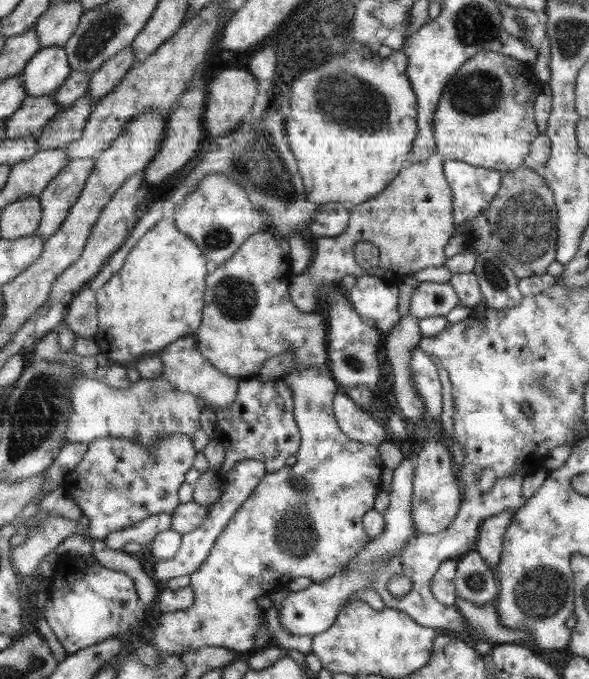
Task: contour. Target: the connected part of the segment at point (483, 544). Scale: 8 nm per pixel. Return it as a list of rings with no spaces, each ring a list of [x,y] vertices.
[[[504,510],[496,516],[484,519],[480,525],[475,549],[493,569],[499,564],[502,555],[502,543],[513,514],[514,512]]]

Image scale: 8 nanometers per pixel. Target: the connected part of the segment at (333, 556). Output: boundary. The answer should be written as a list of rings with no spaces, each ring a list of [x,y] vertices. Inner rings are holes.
[[[322,366],[322,368],[304,368],[304,370],[298,370],[298,372],[290,372],[284,378],[286,386],[290,388],[293,398],[293,414],[297,425],[299,426],[299,432],[301,435],[301,444],[299,452],[295,455],[298,461],[293,466],[285,465],[278,471],[266,473],[266,476],[260,480],[257,488],[250,494],[250,497],[239,510],[234,513],[234,516],[230,518],[230,522],[226,524],[224,532],[218,536],[216,542],[214,542],[214,548],[210,550],[210,555],[204,560],[202,567],[192,573],[190,576],[190,586],[194,590],[194,605],[186,609],[181,614],[160,614],[158,617],[158,626],[154,628],[154,632],[150,631],[150,638],[154,642],[154,646],[161,652],[166,654],[174,654],[174,656],[181,656],[184,650],[198,650],[198,648],[204,648],[204,646],[214,646],[222,648],[231,648],[236,651],[245,651],[254,648],[256,644],[256,636],[260,632],[260,626],[264,624],[265,613],[264,610],[258,605],[258,597],[268,595],[271,591],[281,589],[288,585],[288,582],[293,577],[309,577],[312,582],[317,583],[328,577],[335,579],[335,576],[340,573],[349,563],[350,560],[366,545],[366,541],[369,540],[369,536],[363,527],[363,516],[370,509],[374,508],[377,495],[382,490],[380,476],[384,469],[383,463],[380,459],[378,448],[370,444],[358,443],[351,440],[342,430],[339,428],[337,421],[334,419],[333,413],[333,400],[336,392],[340,391],[340,386],[334,382],[329,369]],[[302,480],[303,490],[299,492],[297,488],[297,481]]]

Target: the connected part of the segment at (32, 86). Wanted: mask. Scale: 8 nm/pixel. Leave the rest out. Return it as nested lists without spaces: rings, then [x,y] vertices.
[[[52,45],[50,47],[42,47],[30,58],[22,71],[20,79],[24,82],[27,89],[27,96],[47,96],[48,94],[54,94],[66,81],[70,73],[70,61],[68,61],[66,49]]]

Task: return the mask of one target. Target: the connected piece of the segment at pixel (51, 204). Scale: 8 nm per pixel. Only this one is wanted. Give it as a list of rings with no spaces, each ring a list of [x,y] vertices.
[[[86,156],[70,161],[39,194],[42,218],[36,234],[40,237],[48,239],[58,231],[94,170],[94,160],[94,157]]]

